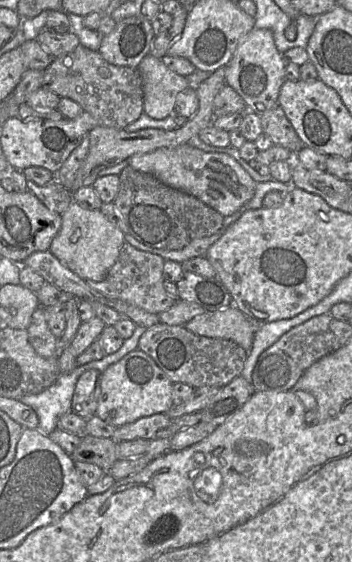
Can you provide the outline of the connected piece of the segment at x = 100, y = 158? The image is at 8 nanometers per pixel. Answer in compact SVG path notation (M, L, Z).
M226 66L218 68L198 86L193 86L198 96L198 109L184 125L174 130L167 131L157 128L148 128L128 132L124 128L106 126L96 126L91 129L88 132L90 140L88 153L77 171L72 188L69 190L75 192L81 187L91 186L102 170L127 160L135 154L148 153L159 148L177 147L188 143L194 136L199 136L199 133L213 122L213 104L219 90L226 83L225 70Z

